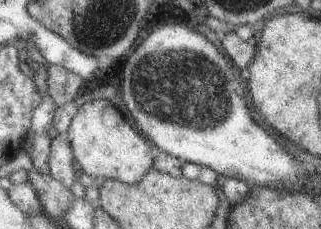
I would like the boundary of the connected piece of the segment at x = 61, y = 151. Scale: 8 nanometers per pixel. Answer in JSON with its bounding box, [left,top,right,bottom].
[48,133,79,187]

